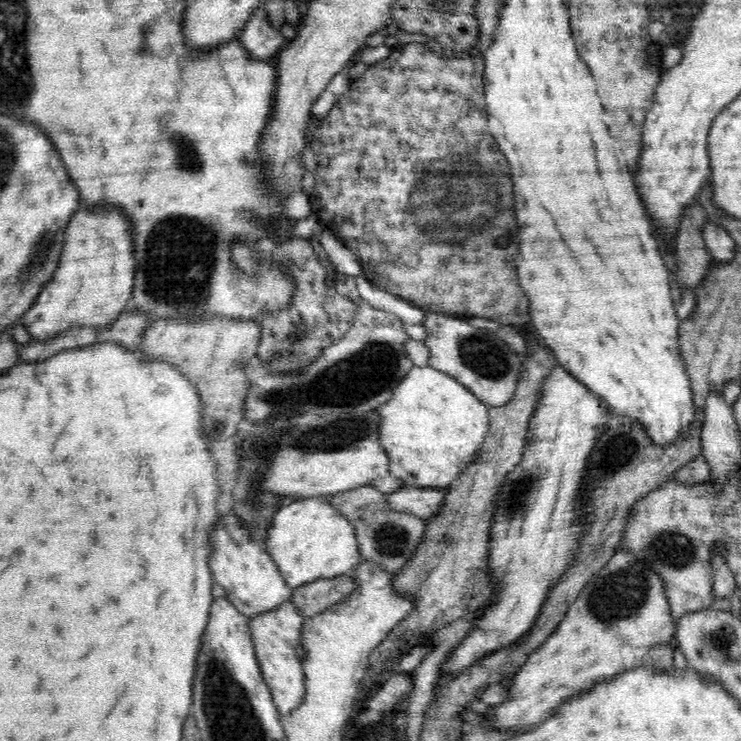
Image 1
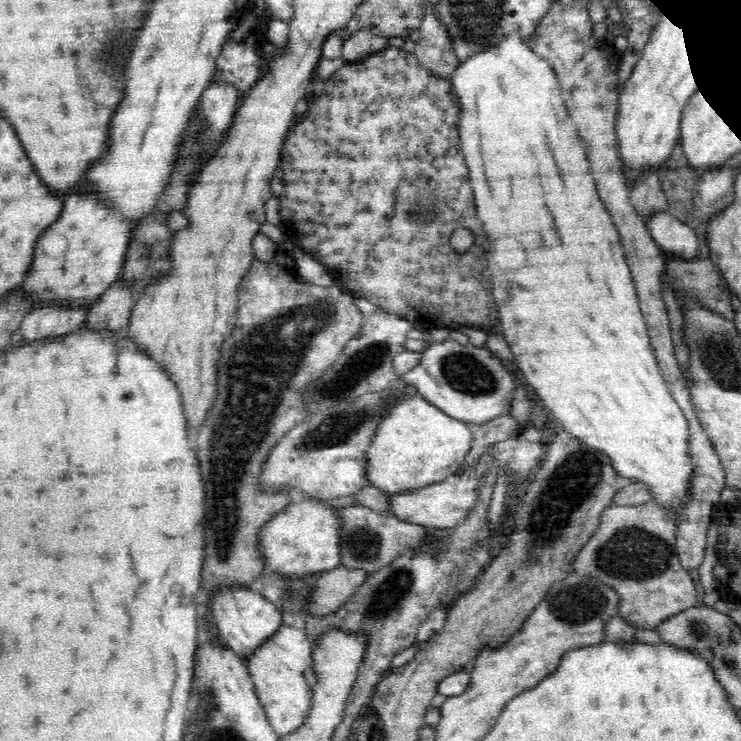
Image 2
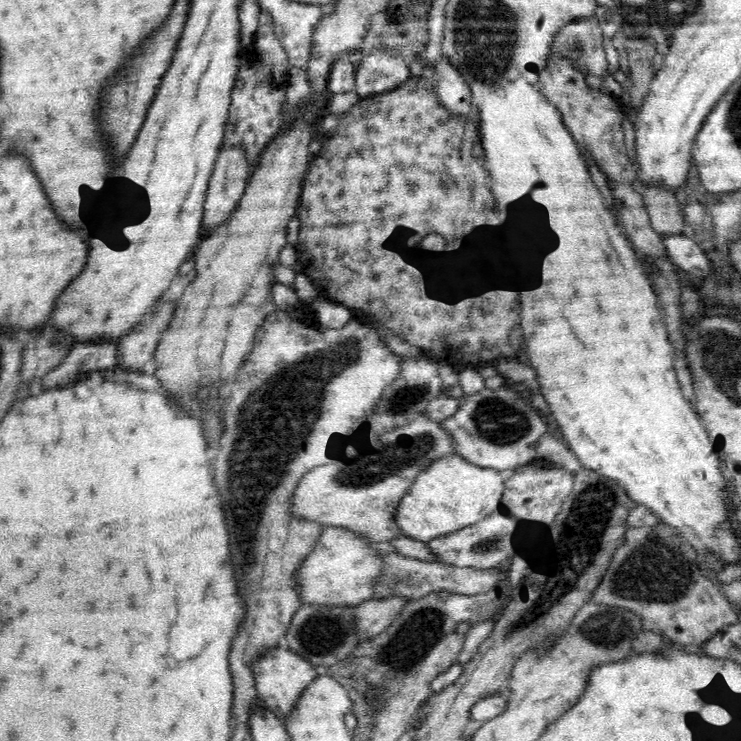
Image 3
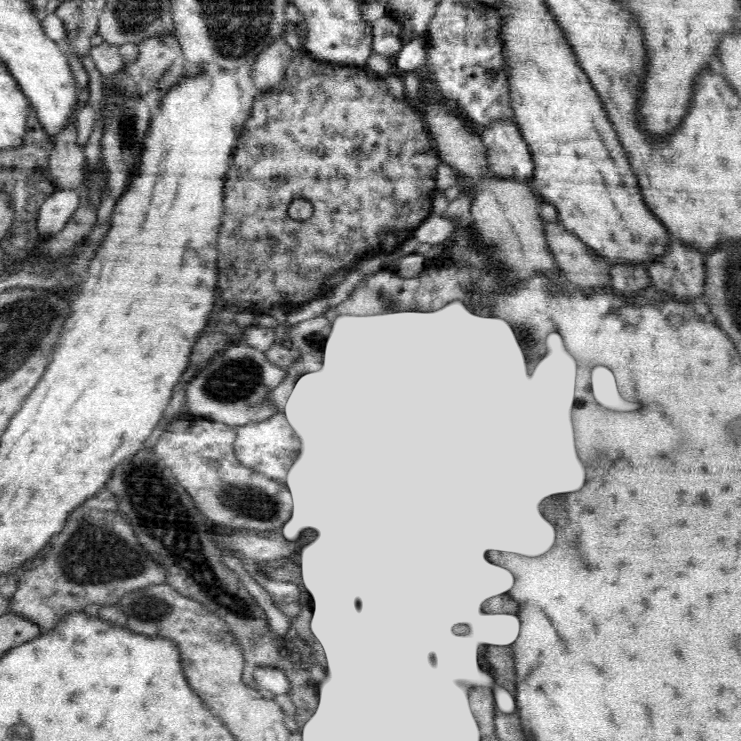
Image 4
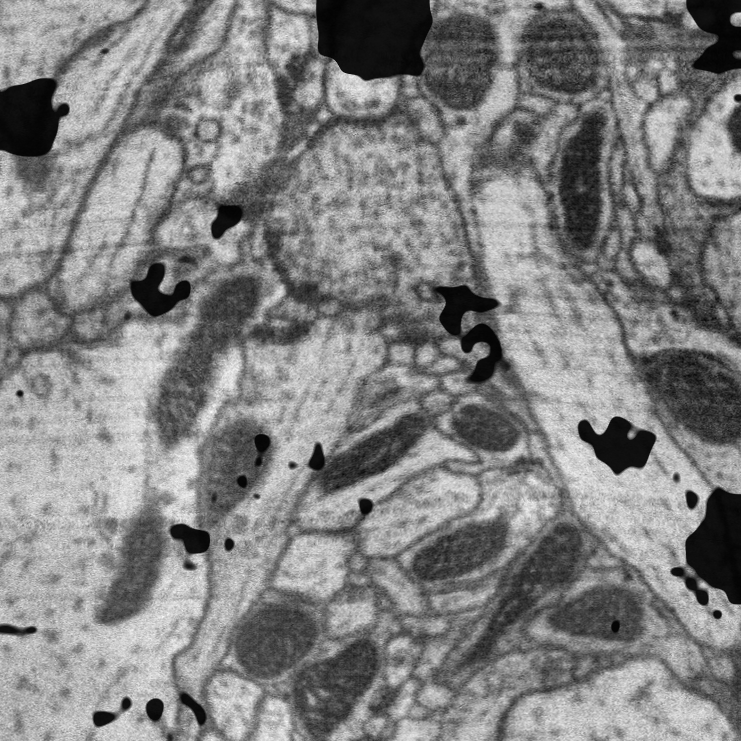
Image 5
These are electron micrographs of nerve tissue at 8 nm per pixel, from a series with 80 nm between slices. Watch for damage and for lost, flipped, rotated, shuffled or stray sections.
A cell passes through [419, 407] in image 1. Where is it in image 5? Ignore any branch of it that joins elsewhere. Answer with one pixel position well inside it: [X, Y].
[390, 528]

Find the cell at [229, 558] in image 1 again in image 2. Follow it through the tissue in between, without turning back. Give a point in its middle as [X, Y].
[245, 620]

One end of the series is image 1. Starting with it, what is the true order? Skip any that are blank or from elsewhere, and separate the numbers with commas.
1, 2, 3, 4, 5

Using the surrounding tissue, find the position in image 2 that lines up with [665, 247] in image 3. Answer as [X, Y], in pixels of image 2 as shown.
[639, 214]

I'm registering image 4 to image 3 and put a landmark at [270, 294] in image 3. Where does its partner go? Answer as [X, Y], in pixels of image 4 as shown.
[460, 237]

